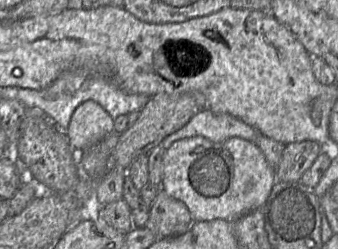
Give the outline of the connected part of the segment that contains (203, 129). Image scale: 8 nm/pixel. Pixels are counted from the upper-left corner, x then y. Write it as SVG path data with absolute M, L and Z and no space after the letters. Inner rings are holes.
M203 109L181 129L166 136L160 145L167 149L178 140L194 136L201 136L212 142L223 142L233 137L254 142L257 134L253 127L232 115Z

